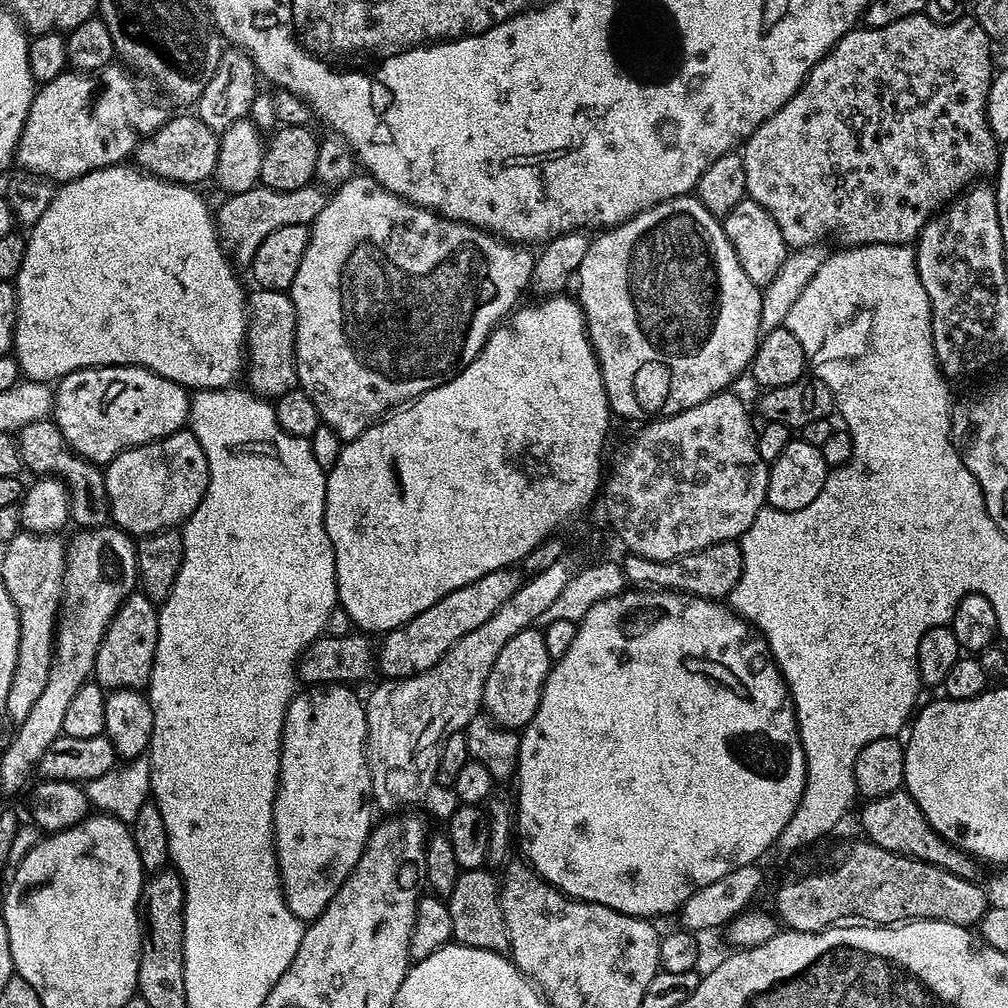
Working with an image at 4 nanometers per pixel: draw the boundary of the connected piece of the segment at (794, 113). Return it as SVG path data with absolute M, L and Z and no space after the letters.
M923 14L914 16L907 16L906 18L898 18L898 22L890 22L890 26L882 26L881 28L870 28L867 26L857 26L852 31L847 32L835 46L828 51L821 60L814 66L814 70L810 70L807 80L803 86L794 94L794 98L790 98L790 102L786 102L786 106L782 106L782 110L775 112L770 118L766 118L762 122L762 126L758 126L758 130L754 130L751 136L744 141L742 145L742 155L744 158L744 165L746 166L746 186L748 187L747 195L754 202L758 202L770 214L770 218L774 218L774 222L778 222L778 230L782 230L782 238L786 238L789 249L795 250L797 248L811 248L819 245L820 240L827 238L831 232L840 232L840 236L848 246L855 246L858 244L906 244L911 245L913 241L920 235L920 231L924 229L925 224L941 211L953 198L960 195L969 186L983 181L985 178L991 177L995 173L1000 163L1001 145L994 138L988 119L986 118L986 98L988 91L992 85L992 78L994 75L994 67L992 68L992 60L994 64L994 47L993 41L986 34L986 30L982 30L982 26L975 20L975 18L965 18L954 22L953 24L935 24L930 22L930 18Z

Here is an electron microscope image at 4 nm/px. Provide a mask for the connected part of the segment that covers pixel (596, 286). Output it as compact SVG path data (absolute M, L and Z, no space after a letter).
M689 194L679 196L673 200L667 200L661 204L655 204L653 208L648 208L644 212L640 212L634 218L630 218L624 224L618 224L615 228L610 228L599 233L600 236L589 243L586 250L586 258L582 258L582 266L578 270L578 280L580 276L580 296L578 295L578 303L584 312L584 321L588 326L588 337L592 342L592 349L596 351L596 357L600 362L602 370L602 380L606 386L606 394L608 395L608 405L612 407L613 413L617 417L625 416L628 420L640 420L639 422L647 421L649 418L659 418L661 416L673 416L682 410L690 410L694 406L698 406L702 402L706 402L711 396L717 396L718 393L725 391L729 387L731 380L736 380L740 375L749 371L752 359L757 348L762 343L762 329L760 319L762 318L762 292L754 282L750 282L750 278L746 278L746 270L742 270L742 266L738 262L738 254L734 254L734 246L730 246L730 238L726 238L724 233L724 225L714 214L710 214L710 210L706 210L706 206L702 206L702 202L697 200L695 195Z

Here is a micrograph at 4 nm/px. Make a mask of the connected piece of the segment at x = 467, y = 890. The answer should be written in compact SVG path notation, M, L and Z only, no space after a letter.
M487 867L466 868L461 871L458 882L454 882L454 890L446 898L450 910L450 926L452 940L458 944L474 946L478 950L490 950L501 954L508 952L510 938L506 930L506 918L502 914L499 879L495 880Z

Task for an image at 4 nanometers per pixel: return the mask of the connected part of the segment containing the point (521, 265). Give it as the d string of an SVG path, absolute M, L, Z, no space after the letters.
M367 174L351 176L345 184L340 185L329 195L326 206L322 206L318 218L312 220L308 230L306 254L302 254L298 274L294 274L294 282L290 289L296 315L297 385L310 398L310 402L318 406L321 421L330 430L334 430L341 441L347 442L358 438L358 434L365 432L385 414L407 405L417 396L442 386L466 366L470 366L474 358L478 358L482 346L488 341L489 334L517 307L516 299L523 294L524 288L526 292L529 287L533 259L533 253L527 247L505 242L499 236L483 232L473 224L464 224L461 220L448 220L428 208L411 204L398 194L386 190L373 176Z

